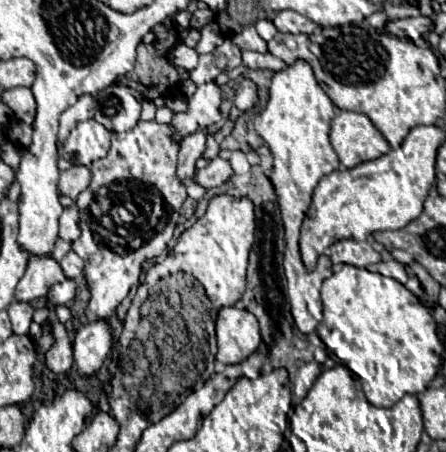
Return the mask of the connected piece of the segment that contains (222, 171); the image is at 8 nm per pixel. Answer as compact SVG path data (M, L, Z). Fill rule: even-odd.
M217 156L209 160L209 164L203 170L195 172L195 182L201 184L203 188L213 188L225 184L231 176L233 176L233 168L229 166L229 162Z

